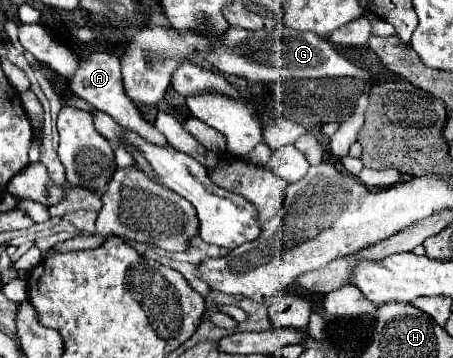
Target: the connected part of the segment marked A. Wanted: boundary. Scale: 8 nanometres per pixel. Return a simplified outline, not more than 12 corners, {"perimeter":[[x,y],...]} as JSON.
{"perimeter":[[94,52],[68,80],[74,96],[158,146],[166,138],[124,94],[120,60]]}

